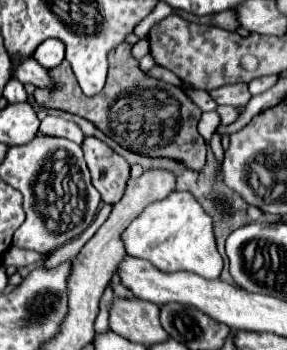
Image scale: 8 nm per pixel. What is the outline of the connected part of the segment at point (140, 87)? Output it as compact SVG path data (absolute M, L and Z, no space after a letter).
M121 43L109 55L109 75L103 91L99 95L87 97L83 95L71 65L63 61L55 69L51 69L51 77L55 79L55 89L35 89L35 101L47 109L61 109L91 121L97 129L101 129L107 137L111 137L121 147L145 155L145 157L169 157L181 161L187 169L201 169L205 165L205 141L197 131L197 123L201 119L201 109L183 95L177 87L147 77L139 67L137 59L131 55L131 45Z

